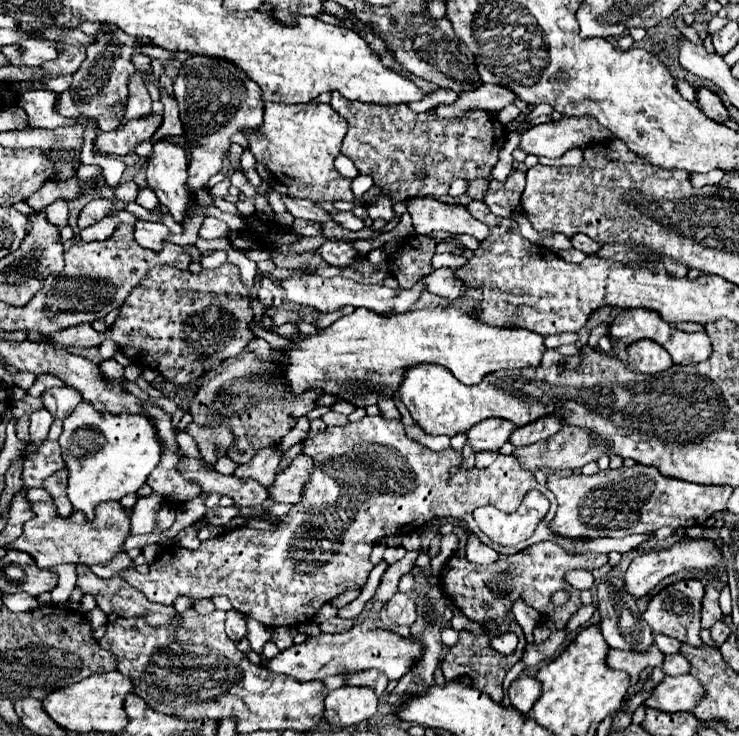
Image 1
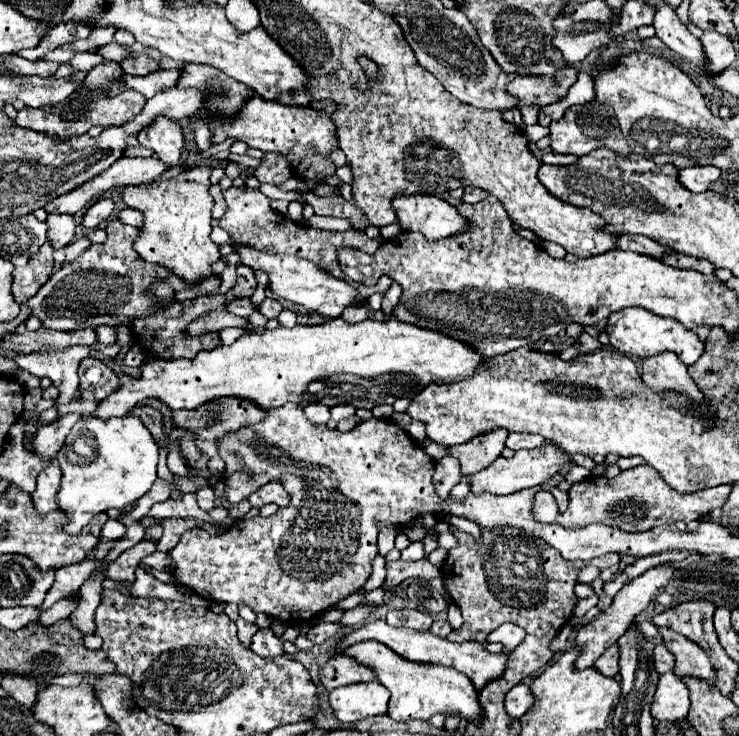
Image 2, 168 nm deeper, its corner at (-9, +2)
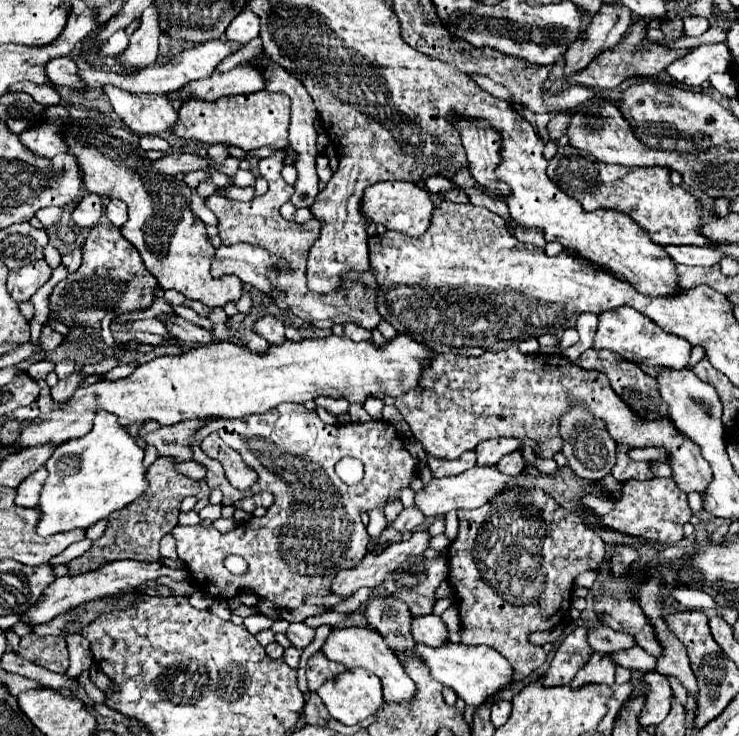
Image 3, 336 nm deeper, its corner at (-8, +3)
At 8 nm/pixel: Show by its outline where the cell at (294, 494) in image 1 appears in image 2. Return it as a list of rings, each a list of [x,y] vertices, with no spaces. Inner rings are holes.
[[[270,482],[266,486],[262,486],[260,490],[256,490],[248,502],[254,506],[254,508],[262,508],[266,504],[278,504],[278,506],[288,506],[288,494],[286,490],[278,484],[278,482]]]

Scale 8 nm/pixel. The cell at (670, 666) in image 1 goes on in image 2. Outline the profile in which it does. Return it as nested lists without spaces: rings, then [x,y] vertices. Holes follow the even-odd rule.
[[[654,646],[654,654],[652,654],[652,662],[658,670],[658,674],[664,674],[664,672],[670,672],[674,668],[674,656],[666,650],[666,646]]]

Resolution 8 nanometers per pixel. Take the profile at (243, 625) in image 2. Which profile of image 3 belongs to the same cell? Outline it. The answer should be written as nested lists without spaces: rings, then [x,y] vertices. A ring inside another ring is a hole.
[[[251,615],[251,617],[245,619],[243,625],[247,627],[247,631],[249,631],[251,635],[255,635],[255,633],[259,633],[259,631],[263,631],[263,629],[271,629],[273,621],[269,621],[265,615]]]

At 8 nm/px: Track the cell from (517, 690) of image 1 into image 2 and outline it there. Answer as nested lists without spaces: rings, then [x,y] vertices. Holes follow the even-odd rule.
[[[518,684],[506,694],[504,708],[510,718],[520,718],[532,706],[532,702],[534,702],[534,696],[532,696],[530,688],[526,684]]]

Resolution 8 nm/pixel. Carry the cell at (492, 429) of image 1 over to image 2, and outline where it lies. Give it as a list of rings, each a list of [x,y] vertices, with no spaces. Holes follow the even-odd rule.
[[[494,430],[482,434],[480,438],[474,438],[468,444],[448,448],[448,456],[458,458],[462,474],[480,472],[500,456],[500,452],[504,450],[506,436],[508,436],[506,430]]]

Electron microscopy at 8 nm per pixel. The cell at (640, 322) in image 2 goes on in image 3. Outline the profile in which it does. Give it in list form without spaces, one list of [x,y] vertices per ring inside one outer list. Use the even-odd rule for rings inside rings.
[[[619,307],[619,309],[599,315],[599,327],[597,327],[593,347],[615,351],[623,359],[633,361],[637,365],[647,365],[647,367],[683,369],[691,357],[691,343],[687,343],[683,337],[665,333],[655,321],[651,321],[643,313],[637,313],[631,307]]]

